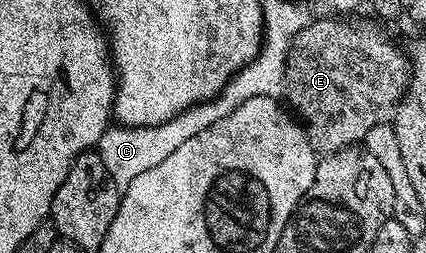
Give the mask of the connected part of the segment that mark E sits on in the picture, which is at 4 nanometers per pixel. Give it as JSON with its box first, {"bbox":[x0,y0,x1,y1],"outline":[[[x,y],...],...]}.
{"bbox":[284,17,410,157],"outline":[[[322,17],[326,19],[311,18],[308,25],[304,25],[304,29],[300,29],[300,33],[296,33],[296,37],[292,37],[292,45],[288,49],[288,57],[286,58],[286,81],[284,84],[284,99],[288,104],[289,110],[300,120],[303,127],[306,128],[306,136],[312,145],[314,154],[321,157],[331,155],[345,147],[352,147],[361,144],[365,140],[368,129],[372,129],[375,125],[391,122],[394,113],[398,109],[399,103],[406,95],[406,87],[410,84],[410,60],[407,52],[402,51],[377,27],[379,24],[374,23],[345,23],[342,17]]]}

